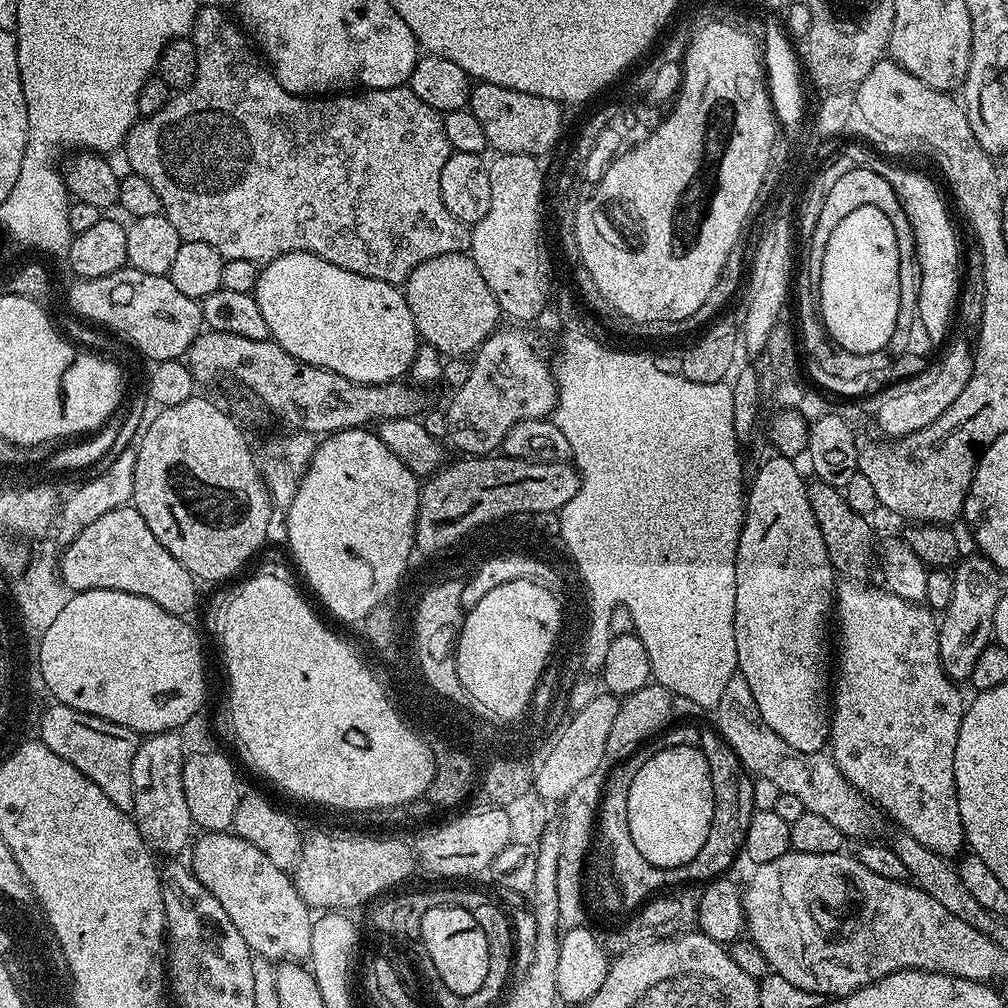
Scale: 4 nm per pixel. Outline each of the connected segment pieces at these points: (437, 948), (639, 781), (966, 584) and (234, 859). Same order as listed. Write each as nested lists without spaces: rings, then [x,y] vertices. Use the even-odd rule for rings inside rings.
[[[440,906],[437,912],[426,910],[424,915],[426,938],[422,948],[432,955],[432,972],[437,972],[442,982],[456,995],[472,994],[482,986],[486,977],[487,954],[486,937],[471,911],[464,906]]]
[[[676,745],[656,752],[631,783],[629,794],[630,838],[638,846],[638,854],[659,868],[682,868],[702,850],[710,834],[710,822],[714,818],[714,790],[710,782],[710,770],[699,747]]]
[[[982,554],[975,555],[965,555],[955,565],[952,572],[954,598],[950,598],[950,606],[944,611],[938,624],[938,654],[942,670],[946,670],[949,678],[957,682],[971,681],[978,658],[982,657],[982,652],[990,645],[993,639],[994,612],[1002,595],[1000,569],[992,565]]]
[[[231,831],[227,832],[204,832],[200,837],[195,837],[191,845],[192,860],[190,867],[192,873],[222,902],[222,910],[230,914],[230,922],[238,926],[238,934],[246,938],[246,946],[257,957],[273,962],[304,962],[308,960],[310,946],[312,945],[312,921],[313,909],[300,897],[296,889],[296,881],[285,869],[274,866],[258,846],[246,842]]]

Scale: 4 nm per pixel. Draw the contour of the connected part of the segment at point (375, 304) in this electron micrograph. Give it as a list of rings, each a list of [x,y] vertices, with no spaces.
[[[291,252],[261,267],[254,295],[262,318],[266,318],[269,337],[310,366],[325,368],[356,383],[382,384],[399,381],[414,362],[418,347],[414,314],[410,314],[410,306],[397,285],[350,274],[350,270],[342,270],[342,266],[334,266],[309,252]]]

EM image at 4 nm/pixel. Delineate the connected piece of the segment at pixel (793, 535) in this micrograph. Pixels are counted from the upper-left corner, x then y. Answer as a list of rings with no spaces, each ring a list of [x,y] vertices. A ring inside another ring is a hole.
[[[772,454],[765,461],[764,465],[758,470],[758,474],[753,480],[747,485],[746,488],[746,507],[744,510],[744,525],[740,531],[740,537],[738,538],[738,550],[736,551],[736,597],[734,598],[734,642],[735,642],[735,654],[736,663],[739,675],[745,678],[754,696],[754,701],[758,705],[758,710],[760,710],[760,716],[762,716],[764,722],[768,724],[768,727],[772,729],[778,736],[784,738],[787,744],[794,747],[800,752],[816,753],[821,751],[829,741],[831,733],[831,719],[830,719],[830,656],[828,660],[828,652],[826,650],[826,638],[828,636],[828,620],[830,624],[830,617],[834,612],[834,597],[836,595],[836,589],[838,587],[838,573],[835,568],[833,568],[830,558],[826,554],[826,542],[822,542],[822,530],[818,530],[818,518],[814,518],[814,510],[810,510],[810,498],[808,497],[808,484],[802,473],[796,469],[797,461],[795,459],[789,458],[787,456],[782,456],[779,454]]]

